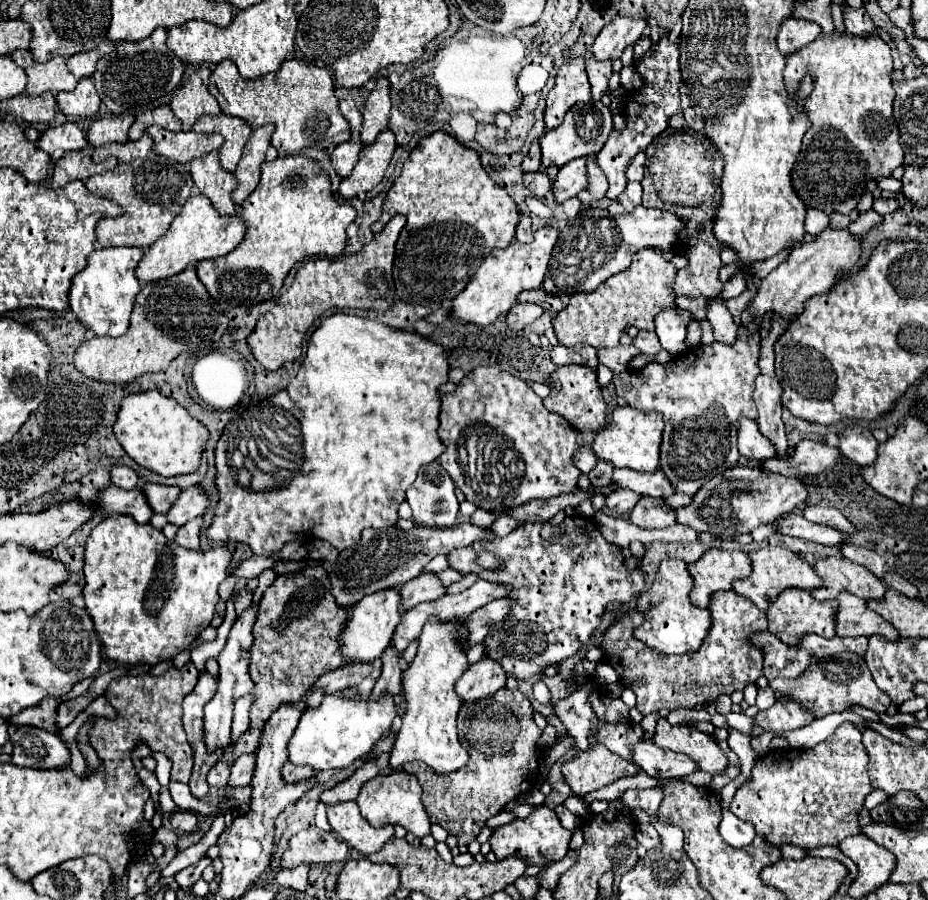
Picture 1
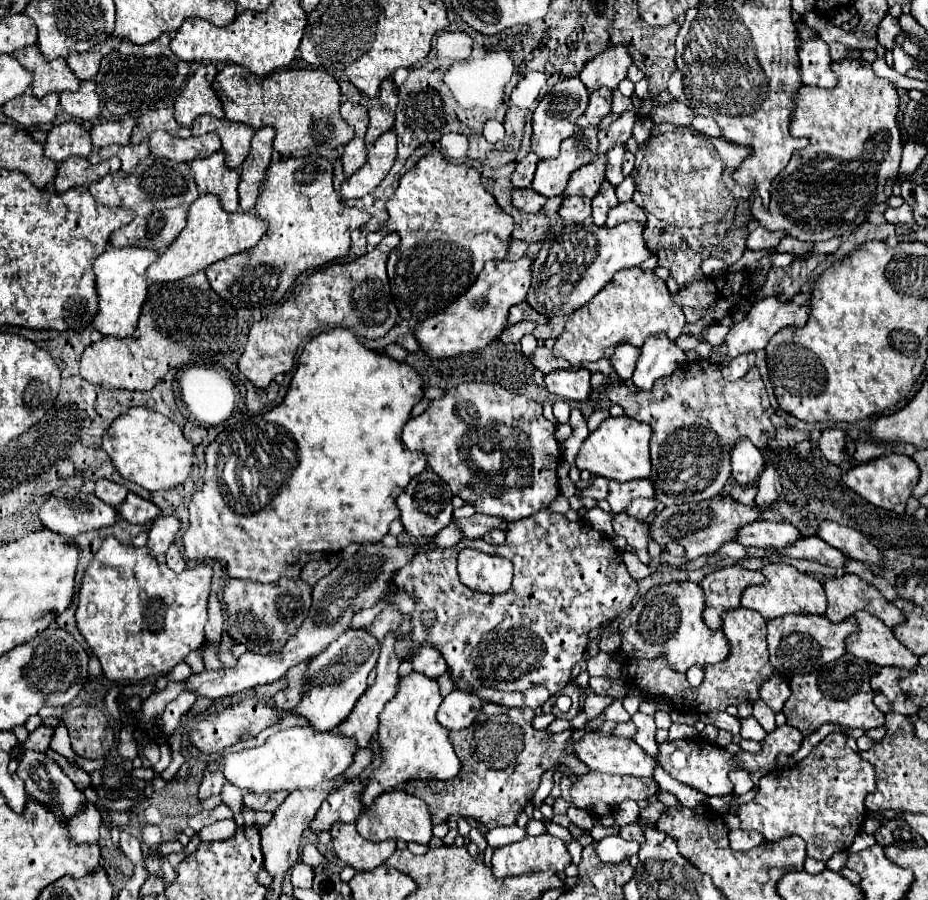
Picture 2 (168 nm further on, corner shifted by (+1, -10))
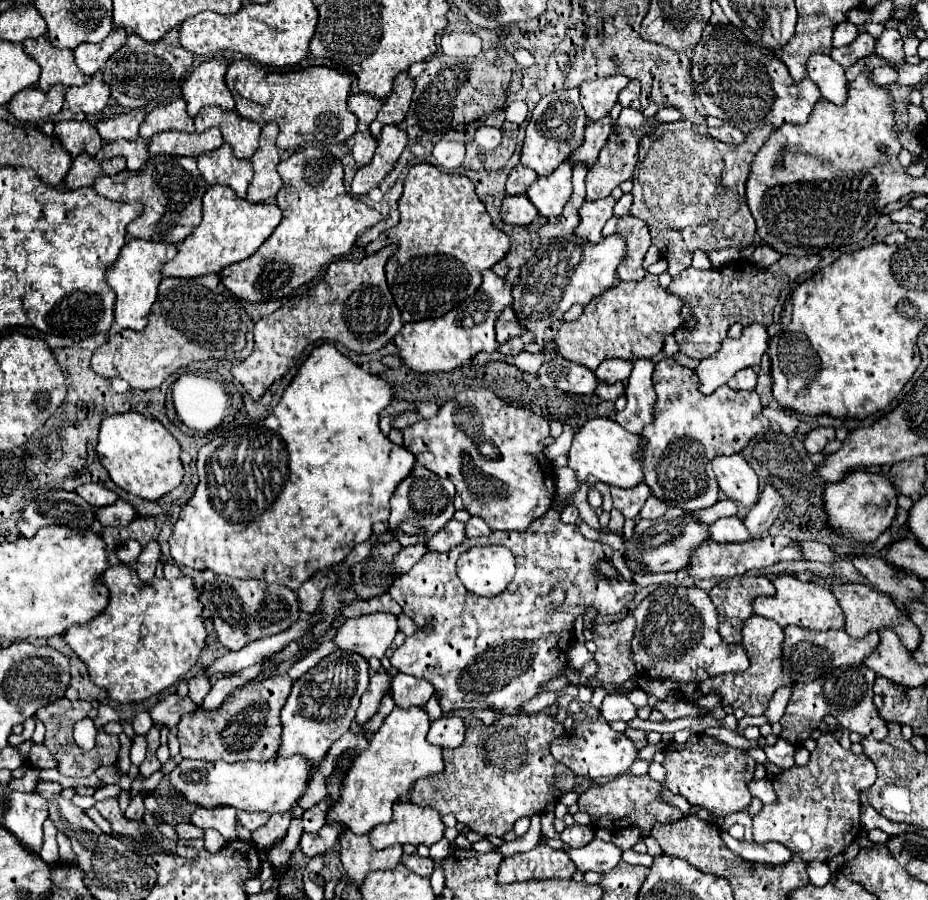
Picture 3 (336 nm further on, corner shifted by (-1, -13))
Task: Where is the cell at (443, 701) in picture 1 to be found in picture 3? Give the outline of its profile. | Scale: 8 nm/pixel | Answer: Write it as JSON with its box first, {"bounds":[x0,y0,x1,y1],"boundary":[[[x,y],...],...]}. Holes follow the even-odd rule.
{"bounds":[325,708,443,834],"boundary":[[[395,708],[383,720],[375,736],[369,740],[367,750],[355,756],[353,764],[349,766],[343,778],[341,798],[327,812],[325,822],[339,822],[355,834],[369,834],[369,830],[373,830],[377,824],[391,822],[393,804],[409,794],[415,780],[443,770],[441,748],[435,748],[425,740],[427,728],[429,720],[423,708]]]}

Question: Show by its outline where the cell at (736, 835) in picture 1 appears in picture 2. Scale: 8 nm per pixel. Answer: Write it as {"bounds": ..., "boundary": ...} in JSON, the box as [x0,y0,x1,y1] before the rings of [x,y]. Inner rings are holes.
{"bounds":[729,829,765,851],"boundary":[[[731,829],[729,831],[729,845],[733,851],[749,851],[757,845],[761,845],[765,839],[757,831],[743,831],[743,829]]]}

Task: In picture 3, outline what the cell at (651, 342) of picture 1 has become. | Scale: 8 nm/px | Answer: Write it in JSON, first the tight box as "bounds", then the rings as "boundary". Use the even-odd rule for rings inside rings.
{"bounds":[595,360,633,384],"boundary":[[[603,360],[603,364],[599,364],[599,368],[595,370],[595,376],[597,376],[597,380],[601,380],[605,384],[627,382],[631,368],[633,368],[633,364],[627,360]]]}

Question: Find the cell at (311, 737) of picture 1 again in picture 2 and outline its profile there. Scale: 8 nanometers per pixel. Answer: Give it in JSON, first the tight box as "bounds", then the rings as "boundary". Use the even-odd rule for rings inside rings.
{"bounds":[223,727,357,793],"boundary":[[[291,727],[279,729],[277,733],[269,735],[261,747],[243,749],[239,753],[227,755],[223,761],[223,775],[233,785],[255,791],[255,793],[275,793],[275,791],[293,791],[301,787],[315,787],[323,781],[333,781],[341,773],[349,769],[355,761],[357,741],[355,737],[343,735],[337,727],[329,731],[317,731],[315,727]]]}

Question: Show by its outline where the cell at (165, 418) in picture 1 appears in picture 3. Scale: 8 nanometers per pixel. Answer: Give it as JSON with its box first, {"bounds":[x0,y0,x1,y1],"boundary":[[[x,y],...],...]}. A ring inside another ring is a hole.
{"bounds":[97,412,183,500],"boundary":[[[125,412],[107,416],[101,422],[97,456],[109,478],[125,492],[145,498],[159,500],[183,480],[183,466],[179,460],[179,442],[165,430],[157,420],[147,420],[137,412]]]}

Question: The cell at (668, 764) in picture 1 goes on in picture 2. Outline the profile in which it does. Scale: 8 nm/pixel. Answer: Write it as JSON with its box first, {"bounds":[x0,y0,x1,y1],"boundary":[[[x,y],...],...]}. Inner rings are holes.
{"bounds":[575,733,657,777],"boundary":[[[587,733],[575,743],[575,755],[593,771],[611,775],[653,777],[657,761],[649,757],[633,739]]]}

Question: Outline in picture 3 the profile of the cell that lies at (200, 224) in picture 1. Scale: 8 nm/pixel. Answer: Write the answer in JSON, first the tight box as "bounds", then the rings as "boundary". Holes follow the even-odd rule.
{"bounds":[163,186,281,278],"boundary":[[[211,186],[203,196],[203,220],[187,240],[179,244],[179,254],[163,266],[163,276],[197,278],[205,274],[219,274],[225,266],[241,262],[257,252],[257,248],[271,236],[281,222],[281,212],[275,202],[253,204],[239,198],[227,186]]]}

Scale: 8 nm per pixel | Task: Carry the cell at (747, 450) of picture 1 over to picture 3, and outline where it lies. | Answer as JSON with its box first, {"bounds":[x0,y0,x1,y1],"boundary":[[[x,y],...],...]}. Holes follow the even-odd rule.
{"bounds":[711,454,757,506],"boundary":[[[741,454],[715,456],[711,466],[717,476],[719,490],[723,490],[729,500],[743,506],[753,506],[757,502],[757,476]]]}

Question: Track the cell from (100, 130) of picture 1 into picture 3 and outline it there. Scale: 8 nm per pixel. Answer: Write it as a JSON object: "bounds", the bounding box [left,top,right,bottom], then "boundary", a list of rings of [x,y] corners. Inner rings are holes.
{"bounds":[97,110,145,140],"boundary":[[[131,110],[129,114],[119,114],[107,120],[101,120],[97,124],[97,130],[103,140],[115,140],[115,138],[127,138],[135,140],[139,138],[139,126],[145,120],[145,112],[141,110]]]}

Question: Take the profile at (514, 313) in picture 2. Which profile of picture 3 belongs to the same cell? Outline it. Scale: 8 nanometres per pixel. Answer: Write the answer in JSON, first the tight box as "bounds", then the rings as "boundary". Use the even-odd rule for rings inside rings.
{"bounds":[495,306,525,344],"boundary":[[[509,306],[503,308],[503,312],[499,314],[499,318],[497,318],[497,322],[495,322],[495,330],[497,330],[497,342],[499,342],[499,344],[503,344],[503,342],[507,342],[509,338],[513,338],[513,336],[525,332],[523,328],[519,328],[519,324],[517,324],[517,320],[515,320],[515,312],[513,312],[513,308],[509,308]]]}

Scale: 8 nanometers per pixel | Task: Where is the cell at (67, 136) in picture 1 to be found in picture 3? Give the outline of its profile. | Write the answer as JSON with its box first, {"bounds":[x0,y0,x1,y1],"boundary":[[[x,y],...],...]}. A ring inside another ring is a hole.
{"bounds":[55,120,103,158],"boundary":[[[63,120],[55,124],[55,136],[61,140],[63,148],[75,158],[81,152],[95,156],[103,146],[97,128],[87,120]]]}

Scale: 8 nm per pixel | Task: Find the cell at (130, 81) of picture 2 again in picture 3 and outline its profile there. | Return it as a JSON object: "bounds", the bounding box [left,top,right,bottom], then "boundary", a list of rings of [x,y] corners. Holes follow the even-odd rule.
{"bounds":[103,28,193,112],"boundary":[[[179,28],[169,30],[157,42],[139,40],[137,34],[129,34],[123,48],[119,48],[105,64],[103,80],[111,88],[111,96],[125,108],[141,108],[151,112],[159,104],[169,104],[181,96],[181,82],[191,70],[193,54],[179,44]]]}

